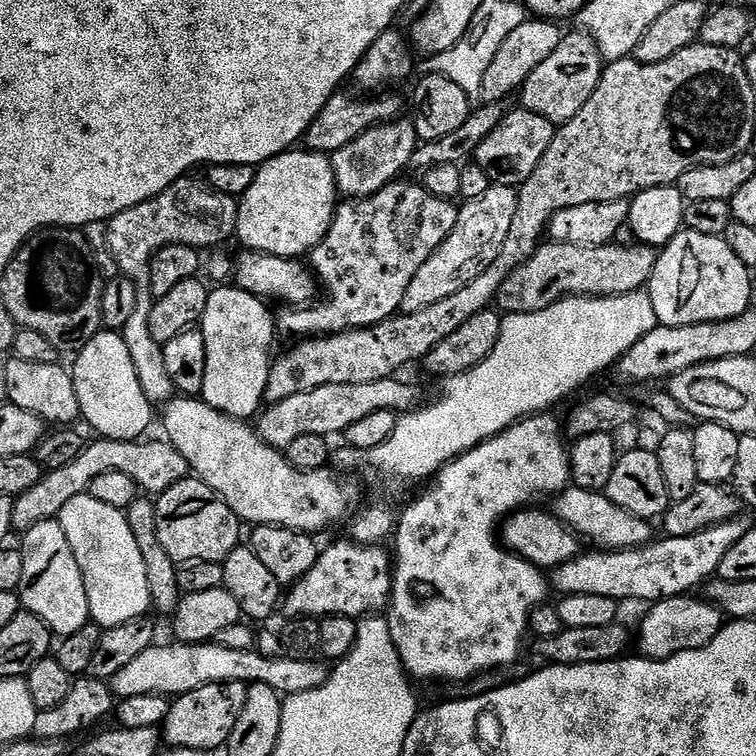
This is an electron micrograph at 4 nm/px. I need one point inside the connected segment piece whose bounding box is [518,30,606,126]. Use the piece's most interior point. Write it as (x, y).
(560, 87)

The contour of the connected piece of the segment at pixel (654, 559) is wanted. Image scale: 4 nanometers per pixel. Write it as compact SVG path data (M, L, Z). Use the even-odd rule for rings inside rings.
M738 515L718 526L707 528L698 534L686 534L682 538L656 538L643 548L581 551L570 562L551 569L551 587L555 591L557 588L560 596L598 594L602 598L614 598L617 602L655 602L689 595L719 573L722 558L730 551L730 546L734 546L734 542L741 540L742 534L753 528L753 521L748 521L746 516Z

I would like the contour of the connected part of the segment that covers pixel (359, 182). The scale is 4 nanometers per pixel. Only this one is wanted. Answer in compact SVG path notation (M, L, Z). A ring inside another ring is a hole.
M397 118L379 124L354 138L342 150L331 153L332 169L336 179L336 190L344 198L373 196L387 184L393 183L405 167L411 165L412 155L418 143L416 125L411 119Z

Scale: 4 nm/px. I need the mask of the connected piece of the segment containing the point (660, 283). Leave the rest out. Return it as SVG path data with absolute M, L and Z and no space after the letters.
M681 230L659 249L646 294L654 302L654 314L663 327L717 324L738 318L753 307L752 276L723 238Z

